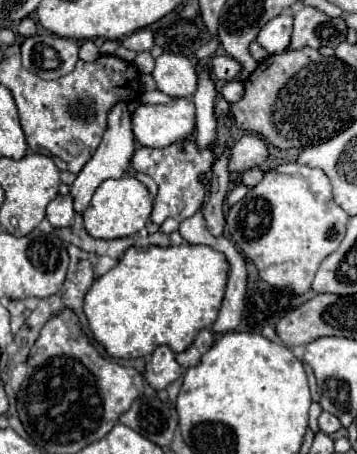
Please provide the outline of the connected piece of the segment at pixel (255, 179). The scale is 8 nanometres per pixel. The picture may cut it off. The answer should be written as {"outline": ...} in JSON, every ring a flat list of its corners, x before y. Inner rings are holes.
{"outline":[[259,167,247,169,247,171,243,171,243,175,241,175,241,183,243,183,245,187,255,187,261,179,263,179,263,171,261,171]]}

